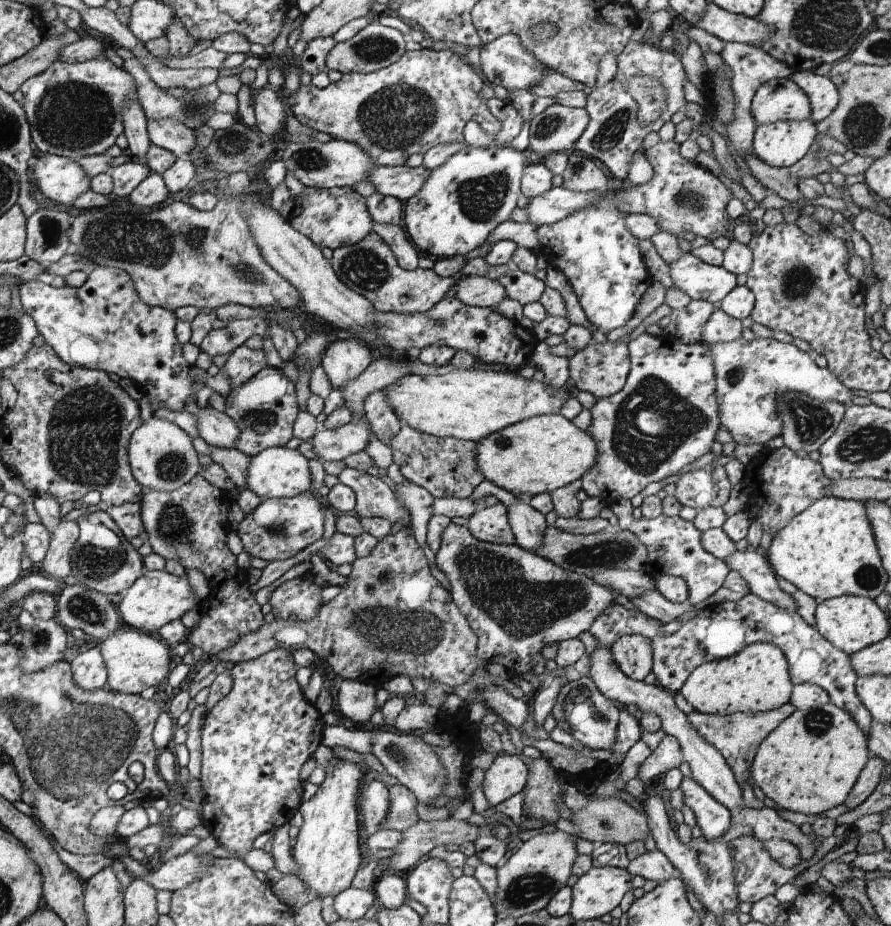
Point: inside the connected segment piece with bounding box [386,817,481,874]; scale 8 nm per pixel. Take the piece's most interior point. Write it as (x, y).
(418, 840)

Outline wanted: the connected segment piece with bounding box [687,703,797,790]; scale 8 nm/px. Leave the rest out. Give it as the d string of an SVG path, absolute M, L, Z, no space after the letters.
M786 703L780 708L761 713L735 712L729 715L706 714L693 711L687 714L687 719L694 730L718 752L723 754L728 766L733 770L735 779L743 790L743 782L751 782L751 766L756 756L758 746L783 720L786 720L797 708L792 703Z

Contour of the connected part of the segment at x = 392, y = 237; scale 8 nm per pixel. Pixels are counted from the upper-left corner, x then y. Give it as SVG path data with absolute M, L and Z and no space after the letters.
M374 222L373 231L379 234L380 238L390 247L397 263L404 270L413 271L418 268L418 260L420 260L418 252L400 225L383 225Z

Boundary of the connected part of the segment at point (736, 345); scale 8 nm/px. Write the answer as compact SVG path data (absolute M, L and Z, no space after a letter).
M738 337L730 342L706 344L715 368L715 393L721 428L728 430L737 444L762 444L781 436L783 424L777 399L786 393L800 393L819 401L836 401L847 406L855 397L826 367L817 366L812 354L793 343L774 338L750 340Z

